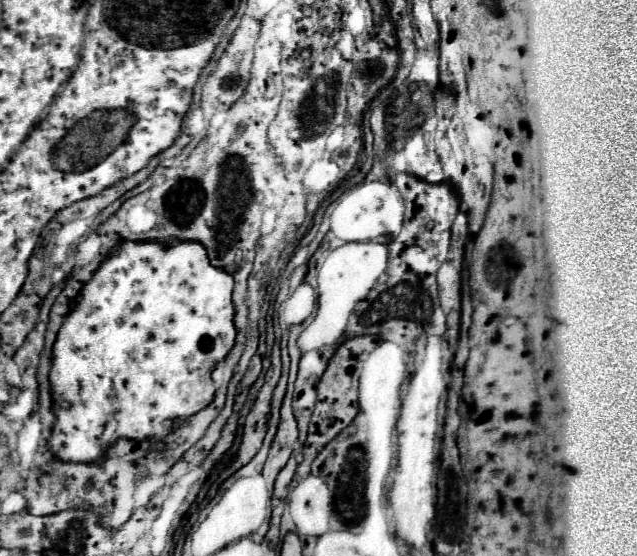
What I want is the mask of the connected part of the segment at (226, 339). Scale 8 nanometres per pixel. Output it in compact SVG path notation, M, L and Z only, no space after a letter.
M185 239L185 241L175 241L171 245L159 243L159 241L123 241L123 245L115 247L109 255L107 261L103 261L103 265L95 271L95 275L81 287L81 291L77 293L77 297L71 299L69 303L69 313L65 315L65 321L57 333L55 345L53 345L53 361L51 361L51 369L49 369L49 385L51 385L51 411L55 415L53 421L53 429L51 429L51 439L49 439L49 449L53 453L55 459L63 461L63 463L103 463L103 455L105 451L97 449L97 439L101 439L103 431L105 431L105 421L109 415L115 415L115 419L119 421L117 427L117 437L121 439L147 439L151 441L151 449L149 449L149 457L155 457L157 453L161 453L165 449L165 439L167 435L171 435L173 431L179 429L179 425L183 421L187 421L191 415L195 415L197 411L203 409L203 401L209 397L207 395L207 385L203 385L203 391L197 391L197 377L195 377L195 369L201 367L201 363L205 359L213 359L213 361L221 361L227 357L227 353L235 347L235 337L239 333L237 325L235 325L235 305L233 305L233 275L227 273L223 267L215 267L209 261L207 255L207 247L199 241L193 239Z

